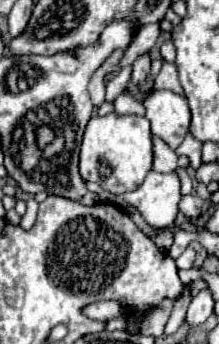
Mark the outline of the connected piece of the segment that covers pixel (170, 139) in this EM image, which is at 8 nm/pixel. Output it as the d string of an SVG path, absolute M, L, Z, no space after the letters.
M153 91L143 105L147 109L145 117L151 121L151 133L161 137L171 149L177 149L191 121L187 99L173 91Z

